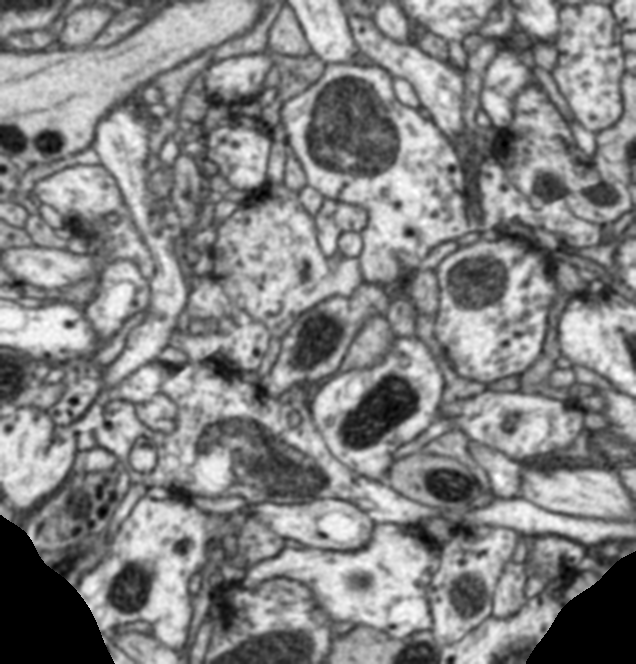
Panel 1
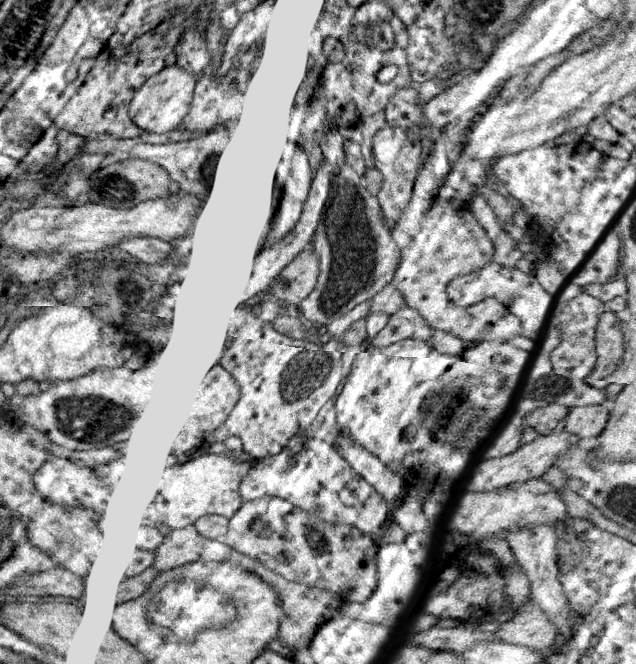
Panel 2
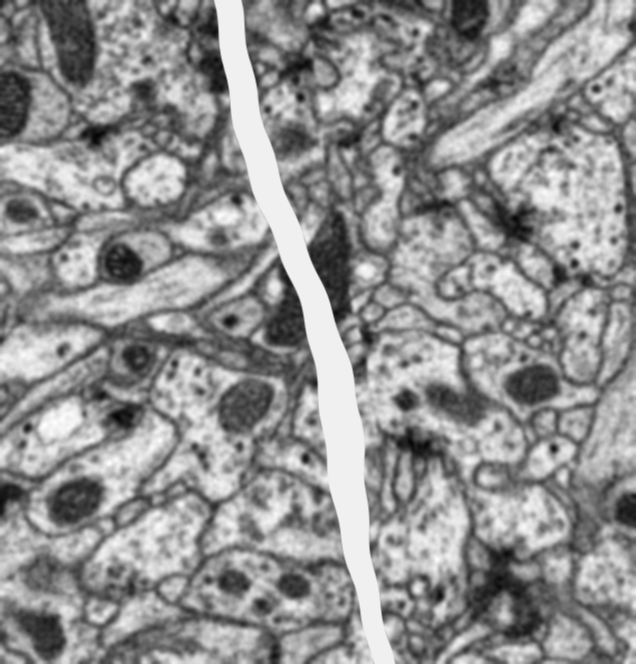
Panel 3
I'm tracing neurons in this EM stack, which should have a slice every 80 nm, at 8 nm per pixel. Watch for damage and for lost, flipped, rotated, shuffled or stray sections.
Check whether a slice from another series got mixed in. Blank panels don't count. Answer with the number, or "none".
none

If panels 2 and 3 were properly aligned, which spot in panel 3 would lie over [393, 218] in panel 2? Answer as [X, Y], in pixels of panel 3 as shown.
[376, 229]

